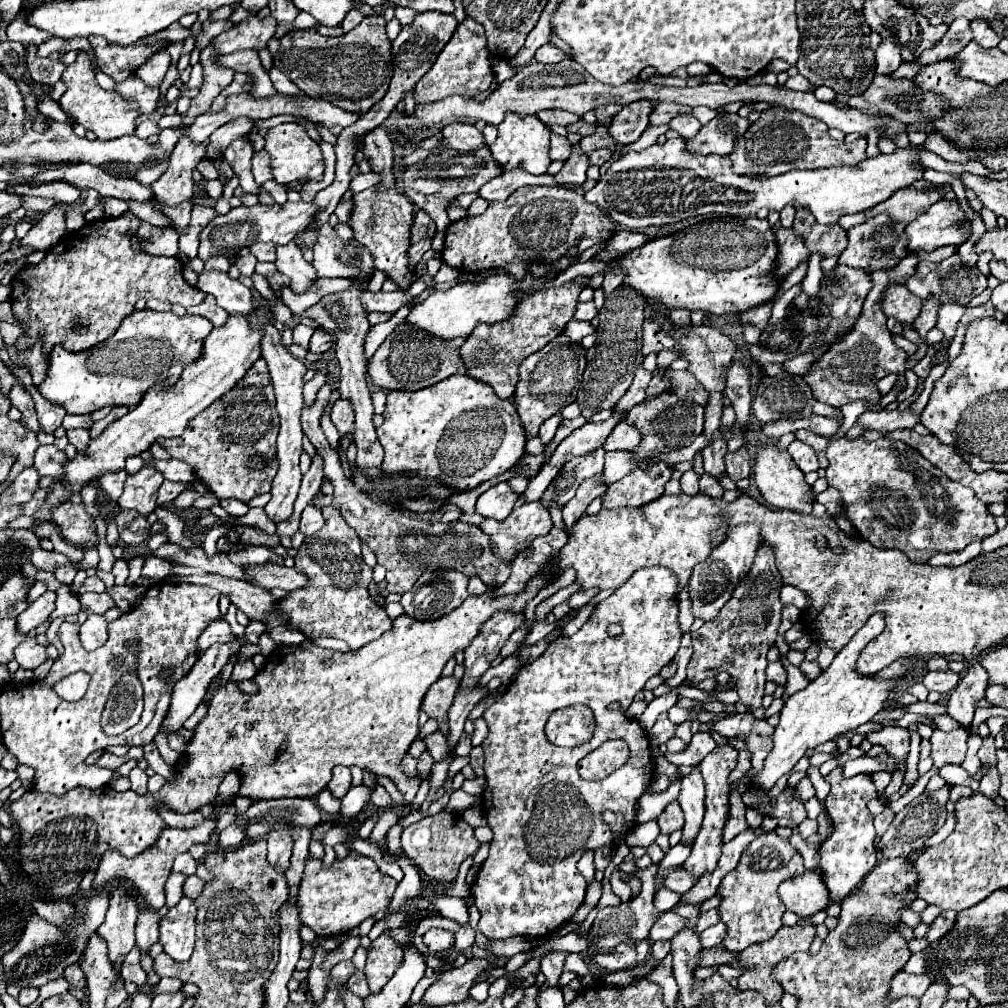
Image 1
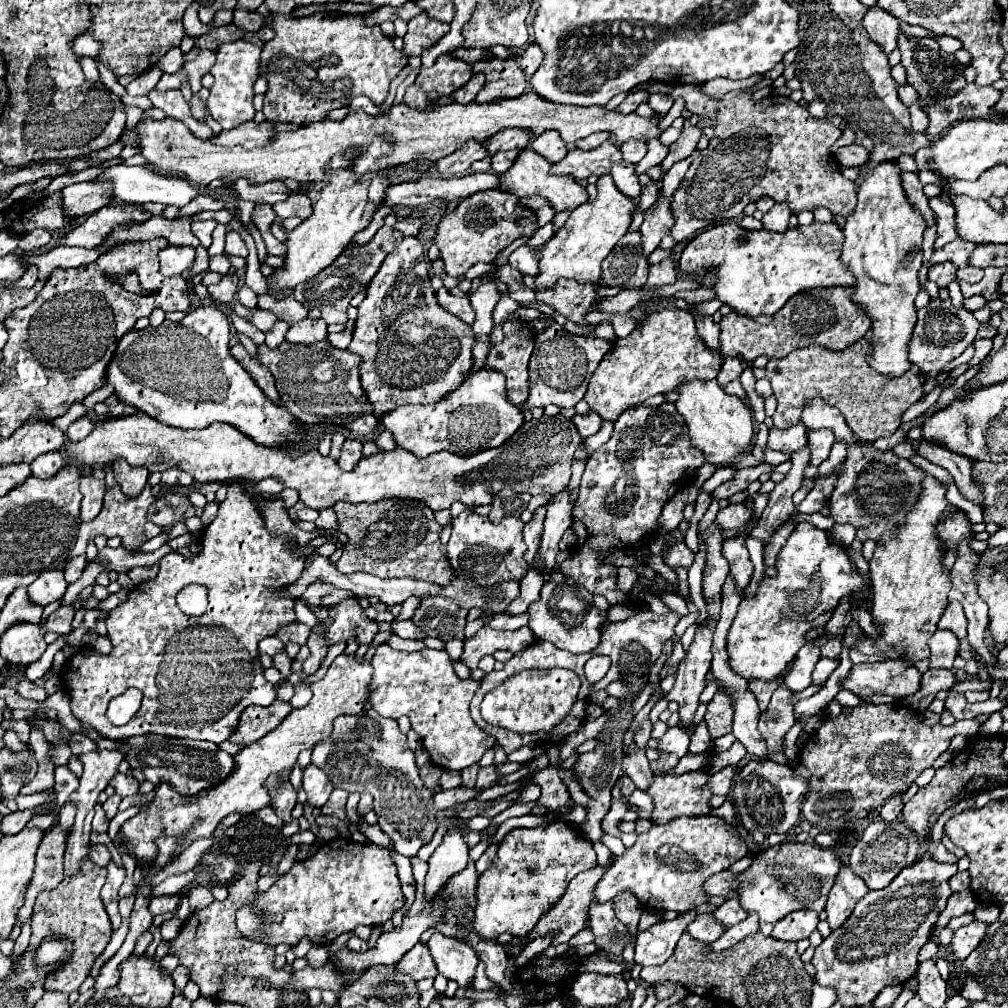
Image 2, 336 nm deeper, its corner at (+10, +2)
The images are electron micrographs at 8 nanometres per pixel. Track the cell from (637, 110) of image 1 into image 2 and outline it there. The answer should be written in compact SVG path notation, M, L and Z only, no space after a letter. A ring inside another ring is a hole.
M650 95L650 107L658 113L658 115L666 115L672 107L674 99L670 95Z

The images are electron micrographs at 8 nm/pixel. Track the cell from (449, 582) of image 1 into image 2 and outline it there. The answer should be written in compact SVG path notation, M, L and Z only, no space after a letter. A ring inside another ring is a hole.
M436 595L436 599L420 599L420 605L416 607L412 621L424 635L448 641L464 639L466 615L468 611L456 607L452 599Z

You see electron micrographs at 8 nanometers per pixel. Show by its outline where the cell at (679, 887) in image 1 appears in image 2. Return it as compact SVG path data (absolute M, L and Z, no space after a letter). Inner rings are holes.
M722 871L704 881L704 891L706 895L720 895L724 899L730 899L730 897L736 897L734 893L736 885L738 885L736 875L730 871Z

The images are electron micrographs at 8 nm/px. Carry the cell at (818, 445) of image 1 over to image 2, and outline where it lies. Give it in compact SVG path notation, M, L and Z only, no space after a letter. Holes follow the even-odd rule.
M808 429L806 439L808 439L808 447L810 447L810 465L818 467L830 455L830 449L834 445L834 435L828 429L820 429L820 431Z

